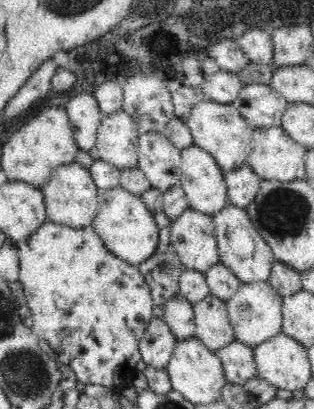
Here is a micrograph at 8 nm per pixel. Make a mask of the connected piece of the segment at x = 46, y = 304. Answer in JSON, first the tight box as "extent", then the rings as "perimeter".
{"extent":[17,220,155,387],"perimeter":[[[48,220],[22,243],[19,243],[17,248],[20,265],[19,283],[23,286],[23,296],[29,308],[29,315],[33,319],[33,325],[30,327],[33,335],[38,337],[38,339],[48,341],[50,347],[57,353],[59,361],[72,368],[72,371],[76,374],[77,381],[80,381],[80,383],[92,383],[106,387],[118,387],[118,385],[124,387],[130,384],[137,372],[136,363],[141,359],[141,352],[139,351],[140,341],[146,332],[148,323],[153,319],[153,307],[155,306],[148,283],[140,274],[139,269],[108,251],[102,238],[94,231],[91,225],[85,228],[73,228]]]}

